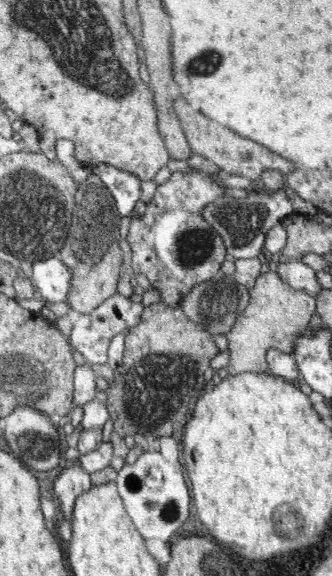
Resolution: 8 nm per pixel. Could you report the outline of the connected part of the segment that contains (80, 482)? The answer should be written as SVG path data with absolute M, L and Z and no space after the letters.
M79 460L76 463L69 463L67 467L55 473L51 478L50 488L59 499L61 523L66 532L71 527L74 500L91 486L90 475L83 469Z

